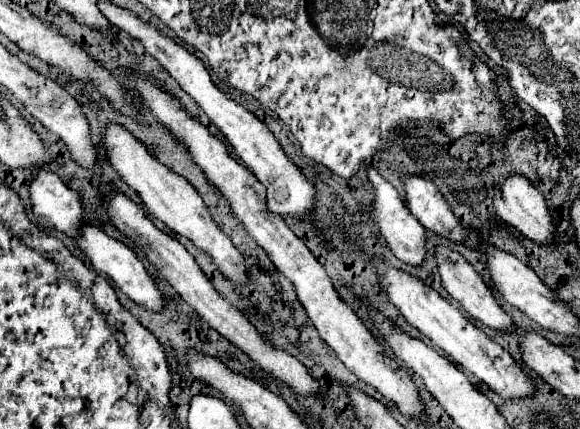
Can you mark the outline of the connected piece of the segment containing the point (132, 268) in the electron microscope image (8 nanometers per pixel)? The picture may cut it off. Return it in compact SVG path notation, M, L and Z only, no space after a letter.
M86 225L86 227L82 229L82 237L78 237L76 243L78 243L78 247L88 255L90 263L94 265L94 269L100 271L102 275L110 277L136 305L146 307L146 309L156 311L156 313L164 309L164 303L166 303L164 293L158 289L154 277L144 269L144 265L142 265L142 261L138 259L138 255L136 255L130 247L126 247L122 241L106 235L102 229L98 229L98 227L94 227L94 225Z

